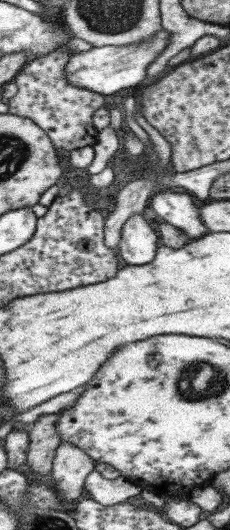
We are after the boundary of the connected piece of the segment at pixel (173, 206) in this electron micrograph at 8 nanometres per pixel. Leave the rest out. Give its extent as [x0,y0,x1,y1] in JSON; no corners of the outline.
[148,191,209,240]

